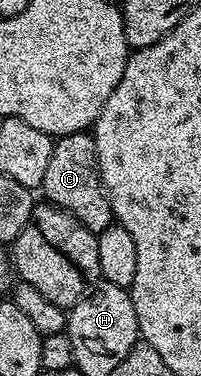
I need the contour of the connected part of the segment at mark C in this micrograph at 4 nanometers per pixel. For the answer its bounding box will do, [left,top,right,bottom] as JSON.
[40,132,114,233]

